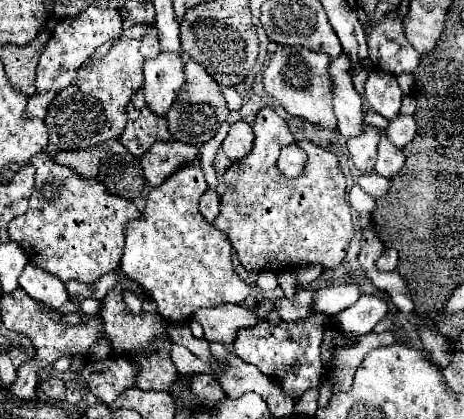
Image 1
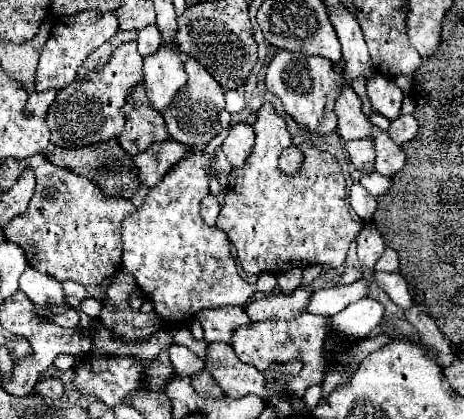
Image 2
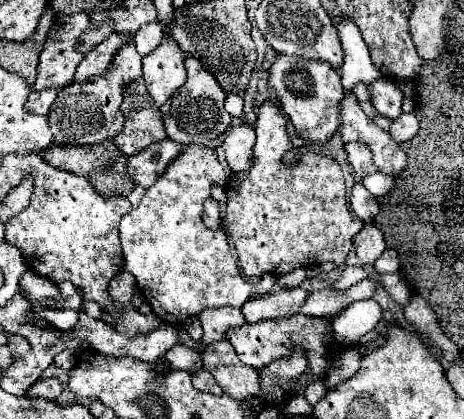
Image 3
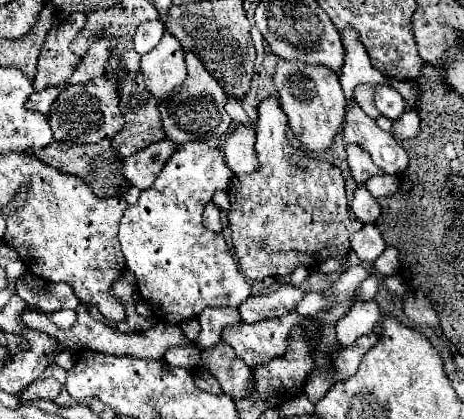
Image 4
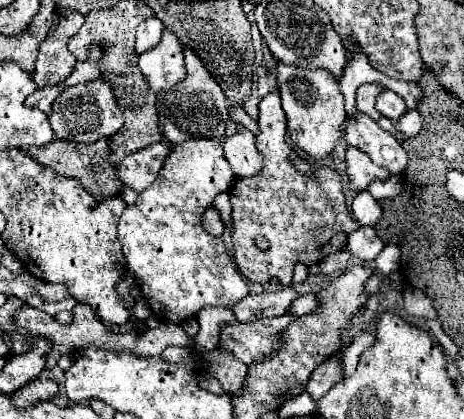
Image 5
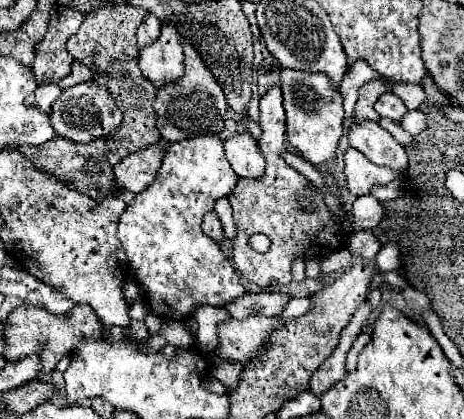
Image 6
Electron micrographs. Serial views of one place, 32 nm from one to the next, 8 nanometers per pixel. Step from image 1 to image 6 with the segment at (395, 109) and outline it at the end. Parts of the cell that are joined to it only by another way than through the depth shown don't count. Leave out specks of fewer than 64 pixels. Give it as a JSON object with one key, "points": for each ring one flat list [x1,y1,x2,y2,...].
{"points":[[394,92,382,94,382,96,376,100,374,110,376,110,380,116,390,118,390,120,396,120,396,122,400,122,402,116,408,112,408,108,404,106,404,102,402,102]]}

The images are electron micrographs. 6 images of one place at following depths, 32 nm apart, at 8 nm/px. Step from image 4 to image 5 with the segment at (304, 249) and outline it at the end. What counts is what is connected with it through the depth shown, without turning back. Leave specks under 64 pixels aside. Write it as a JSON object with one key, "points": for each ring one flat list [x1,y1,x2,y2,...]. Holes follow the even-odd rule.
{"points":[[272,90,260,100,260,118,258,118,260,134,256,138,258,152,264,156,264,170,260,176,252,178,238,178,232,192,230,192,230,202,232,202,232,222,234,222,234,262,238,270,248,278,250,282,258,284,268,284,270,280,280,282,282,286,290,284,290,276,294,270,296,262,304,262,306,266,316,264,324,260,328,254,340,252,346,248,348,234,358,230,358,222,350,216,344,204,344,194,342,194,342,182,340,176,326,168,326,166,314,166,316,178,300,174,292,162,288,162,288,156,298,156,288,144,286,144,286,114,280,104,280,92],[256,236,266,236,270,240,270,248,266,252,258,250,254,246]]}

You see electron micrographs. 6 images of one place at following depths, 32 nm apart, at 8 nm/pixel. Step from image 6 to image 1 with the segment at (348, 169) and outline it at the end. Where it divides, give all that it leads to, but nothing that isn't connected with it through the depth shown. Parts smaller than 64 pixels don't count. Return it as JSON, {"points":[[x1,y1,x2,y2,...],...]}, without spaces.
{"points":[[374,126,364,128,364,132,352,140,346,142,348,152,356,164,356,168,366,174,374,170,374,162,376,162,376,140,380,138,380,130]]}

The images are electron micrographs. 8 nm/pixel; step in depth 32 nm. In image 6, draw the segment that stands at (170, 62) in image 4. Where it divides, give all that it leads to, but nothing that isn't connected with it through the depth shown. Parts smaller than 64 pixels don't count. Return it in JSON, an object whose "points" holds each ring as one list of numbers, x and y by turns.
{"points":[[162,22,158,40,140,48,138,66,156,88,168,80,178,80,184,74,182,40,172,22]]}

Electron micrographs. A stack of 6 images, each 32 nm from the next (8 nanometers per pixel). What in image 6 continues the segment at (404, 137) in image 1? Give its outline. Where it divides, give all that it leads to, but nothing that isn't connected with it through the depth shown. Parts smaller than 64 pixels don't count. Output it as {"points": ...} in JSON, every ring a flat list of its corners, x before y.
{"points":[[420,110,408,112,408,114,402,118,400,124,402,124,404,130,408,130,412,136,418,136,418,134,426,128,426,114,420,112]]}

